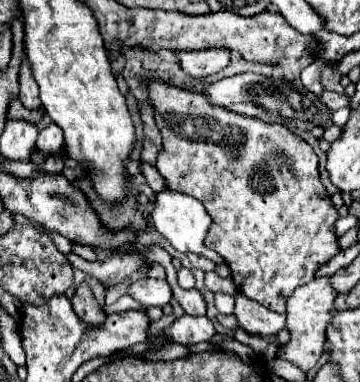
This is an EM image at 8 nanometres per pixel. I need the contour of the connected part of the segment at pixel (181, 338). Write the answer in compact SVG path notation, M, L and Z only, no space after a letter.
M182 315L166 331L168 339L182 343L182 345L210 341L214 335L216 335L216 329L208 317L192 317L192 315Z

